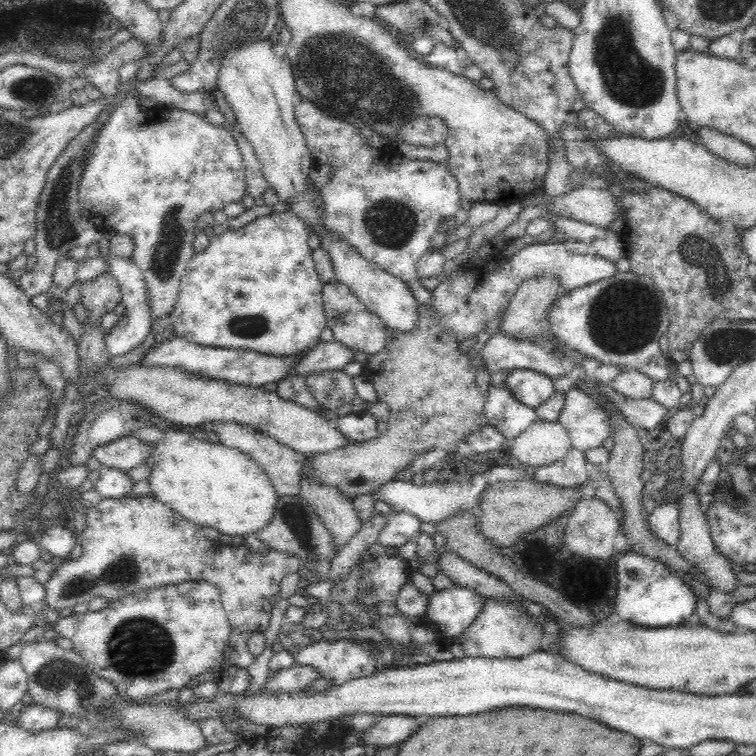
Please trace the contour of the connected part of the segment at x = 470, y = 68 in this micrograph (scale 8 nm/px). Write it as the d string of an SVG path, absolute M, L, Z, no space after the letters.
M437 42L433 50L421 58L432 68L452 72L456 76L463 76L470 81L477 82L484 77L482 70L476 67L467 53L458 46L447 46Z

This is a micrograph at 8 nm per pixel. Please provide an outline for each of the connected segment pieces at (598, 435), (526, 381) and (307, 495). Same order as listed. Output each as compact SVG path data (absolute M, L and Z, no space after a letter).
M573 386L564 394L564 406L558 416L557 420L567 431L571 440L571 446L585 451L588 448L599 447L608 436L610 436L610 417L608 413L590 399L584 391Z
M512 368L502 385L530 408L539 407L555 393L551 377L528 368Z
M310 475L301 480L299 496L311 504L315 514L320 518L320 521L324 523L324 527L327 528L329 534L332 536L333 556L330 557L332 564L336 554L352 540L352 536L363 526L353 508L352 501L348 496L340 493L338 489L330 485L320 485L320 483L316 482L316 479L312 479Z

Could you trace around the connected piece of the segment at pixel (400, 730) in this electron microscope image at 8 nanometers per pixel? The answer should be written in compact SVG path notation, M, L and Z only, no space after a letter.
M390 714L380 716L369 729L364 731L361 744L384 747L404 742L412 733L415 733L425 718Z

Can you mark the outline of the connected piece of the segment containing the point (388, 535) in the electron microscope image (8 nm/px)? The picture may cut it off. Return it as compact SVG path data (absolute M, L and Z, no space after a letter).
M393 512L388 517L388 524L382 532L378 543L386 547L399 548L413 538L417 538L422 530L422 522L418 517L404 512Z

